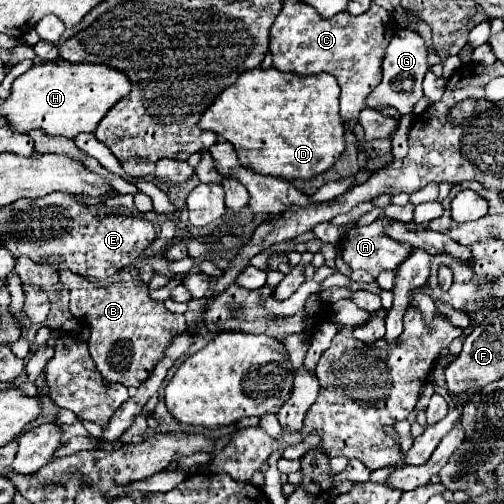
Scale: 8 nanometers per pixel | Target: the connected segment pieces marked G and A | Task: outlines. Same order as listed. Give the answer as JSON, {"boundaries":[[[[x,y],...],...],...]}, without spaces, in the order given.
{"boundaries":[[[[399,29],[387,51],[385,51],[385,59],[383,59],[383,81],[371,91],[371,95],[367,97],[367,105],[369,107],[395,107],[399,111],[399,115],[411,113],[413,105],[423,97],[423,89],[421,89],[421,81],[423,75],[427,73],[429,65],[427,65],[427,47],[423,43],[423,39],[419,37],[419,33],[411,31],[411,29]]],[[[377,219],[367,227],[353,227],[341,241],[341,257],[355,271],[363,269],[377,277],[383,269],[395,271],[411,253],[409,243],[397,243],[383,235],[383,221]]]]}

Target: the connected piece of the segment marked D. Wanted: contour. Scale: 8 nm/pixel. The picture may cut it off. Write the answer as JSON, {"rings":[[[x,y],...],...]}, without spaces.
{"rings":[[[251,69],[227,87],[197,123],[229,141],[243,167],[287,181],[313,179],[331,169],[345,151],[345,125],[339,115],[339,85],[333,75],[293,75],[277,69]]]}

